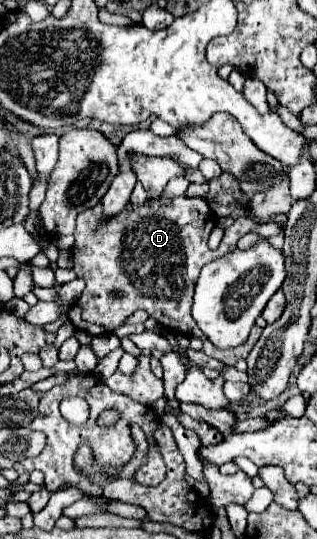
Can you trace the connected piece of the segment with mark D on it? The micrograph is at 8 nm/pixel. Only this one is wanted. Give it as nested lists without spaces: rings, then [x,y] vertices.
[[[178,196],[172,202],[148,200],[138,208],[128,206],[124,212],[120,212],[120,216],[108,220],[108,224],[96,230],[96,220],[100,216],[102,208],[98,204],[80,212],[76,218],[72,262],[76,274],[88,282],[80,300],[68,312],[78,330],[86,330],[92,336],[110,334],[122,324],[124,318],[140,308],[146,310],[162,328],[179,330],[186,336],[200,338],[204,342],[202,350],[228,366],[234,366],[240,358],[246,358],[263,329],[254,325],[244,344],[232,350],[218,350],[208,342],[192,318],[192,292],[204,264],[236,250],[236,242],[248,232],[260,232],[260,228],[266,228],[266,238],[280,234],[282,228],[278,224],[270,222],[268,226],[262,226],[246,216],[236,218],[234,224],[226,228],[222,246],[218,246],[218,250],[208,250],[206,240],[214,226],[214,216],[208,202],[202,198]]]

